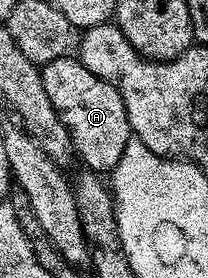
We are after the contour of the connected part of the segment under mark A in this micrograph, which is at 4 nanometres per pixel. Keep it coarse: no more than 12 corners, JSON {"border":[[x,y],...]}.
{"border":[[73,55],[40,71],[82,166],[112,174],[131,139],[119,91]]}

